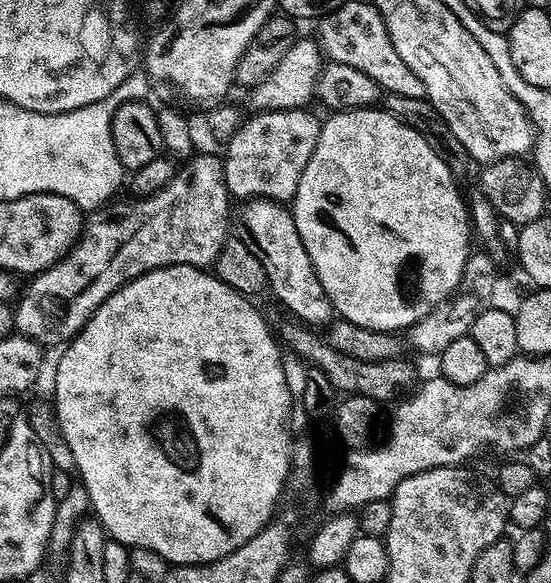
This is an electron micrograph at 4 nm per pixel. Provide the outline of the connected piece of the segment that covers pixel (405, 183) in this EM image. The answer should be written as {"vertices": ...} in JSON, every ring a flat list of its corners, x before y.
{"vertices":[[386,108,345,109,332,112,328,117,331,118,328,121,324,120,319,126,317,147,297,183,297,191,293,198,297,235,301,235,301,243,305,243,305,251,309,251,313,271,317,271,317,279,321,279,321,287,325,287,325,295,329,295,332,310,342,320,386,333,406,331,409,326,420,321,425,315,429,315,429,311,433,311,441,302,447,300,461,279,469,256,467,244,473,241,473,226,469,220,468,202,465,197,463,201,455,176,437,155,437,151,429,147,427,138,413,131,413,127,401,123,393,114,387,112]]}

